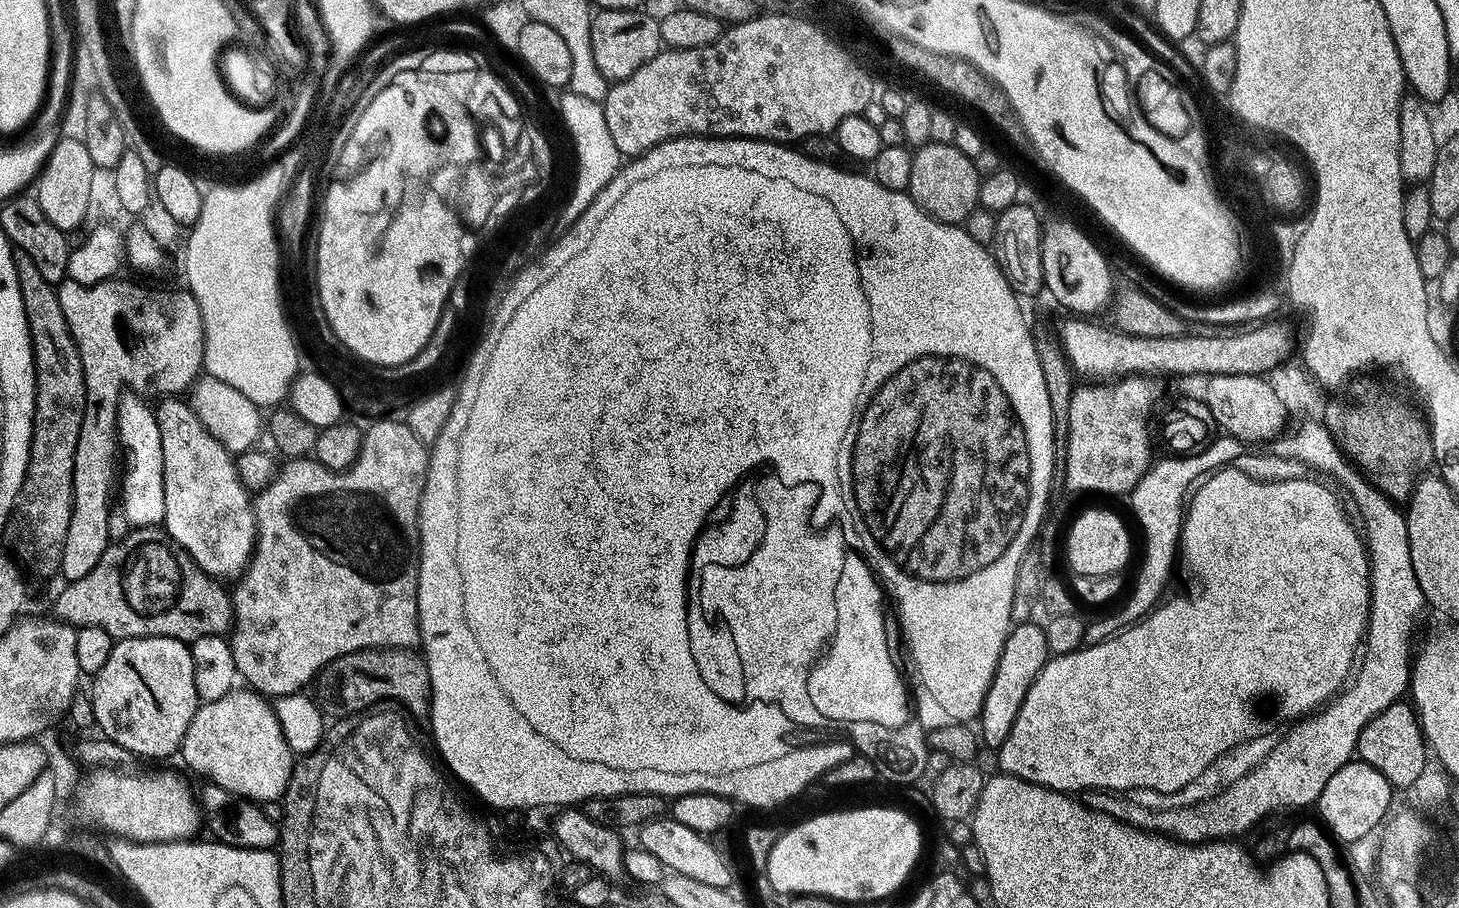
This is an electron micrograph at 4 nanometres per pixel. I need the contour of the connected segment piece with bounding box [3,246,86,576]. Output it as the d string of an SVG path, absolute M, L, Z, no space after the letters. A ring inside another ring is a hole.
M23 246L12 253L22 302L32 335L32 362L36 366L36 403L32 410L32 442L28 445L28 473L20 487L16 507L3 529L11 555L29 573L52 576L60 572L62 550L70 530L74 507L74 450L78 450L78 434L86 410L86 382L80 363L80 351L66 326L58 294L45 269Z

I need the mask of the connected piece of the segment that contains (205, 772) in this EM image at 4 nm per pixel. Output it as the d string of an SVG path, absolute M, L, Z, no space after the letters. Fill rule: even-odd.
M255 690L238 691L201 703L180 743L180 752L198 775L205 776L205 781L253 802L279 801L290 782L294 763L289 737L265 697Z

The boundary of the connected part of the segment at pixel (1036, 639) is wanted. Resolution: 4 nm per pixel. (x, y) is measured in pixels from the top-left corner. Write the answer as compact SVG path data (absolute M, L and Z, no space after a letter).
M1036 622L1017 624L1009 631L1008 640L999 651L998 666L992 684L986 690L986 698L980 707L978 717L978 736L986 749L999 750L1002 742L1010 734L1014 726L1014 718L1018 718L1018 710L1022 710L1022 702L1030 690L1030 686L1038 678L1038 674L1050 659L1044 628Z

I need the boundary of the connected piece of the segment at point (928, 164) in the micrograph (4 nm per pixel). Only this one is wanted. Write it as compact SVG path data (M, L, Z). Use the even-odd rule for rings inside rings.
M926 143L913 151L913 171L910 173L908 195L932 219L943 224L963 225L980 202L981 177L975 169L973 157L962 154L955 143Z

